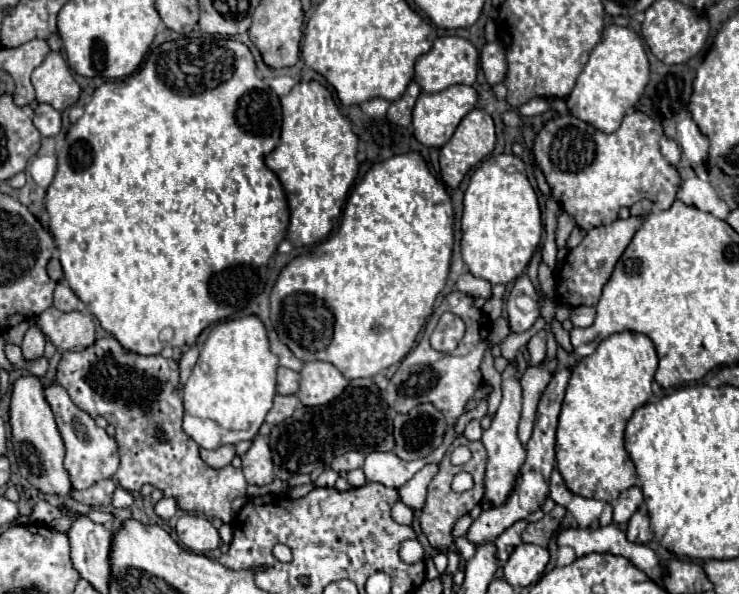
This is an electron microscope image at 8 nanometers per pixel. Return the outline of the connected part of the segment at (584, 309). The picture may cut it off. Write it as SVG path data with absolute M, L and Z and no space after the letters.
M576 306L570 314L570 320L572 320L574 326L586 328L594 322L594 316L596 316L596 310L592 306Z

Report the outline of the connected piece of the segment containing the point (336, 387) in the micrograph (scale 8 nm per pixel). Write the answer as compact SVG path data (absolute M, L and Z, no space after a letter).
M306 362L300 376L302 380L296 396L304 406L328 404L338 398L348 384L340 370L328 362Z

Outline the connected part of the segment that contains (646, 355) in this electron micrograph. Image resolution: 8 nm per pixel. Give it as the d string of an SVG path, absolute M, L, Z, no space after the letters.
M638 332L608 336L594 354L576 364L556 432L556 464L572 494L614 502L620 492L634 486L636 470L624 448L624 428L632 412L650 400L656 368L654 344Z

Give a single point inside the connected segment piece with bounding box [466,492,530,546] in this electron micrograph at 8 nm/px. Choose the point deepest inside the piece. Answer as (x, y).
(489, 525)

